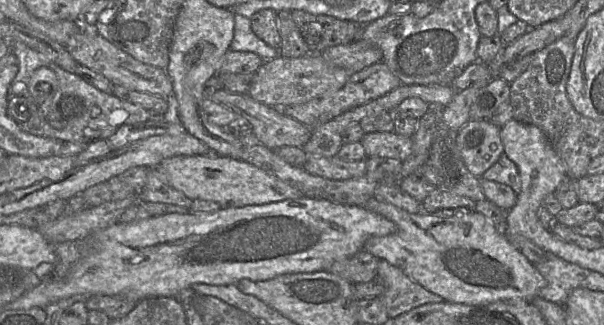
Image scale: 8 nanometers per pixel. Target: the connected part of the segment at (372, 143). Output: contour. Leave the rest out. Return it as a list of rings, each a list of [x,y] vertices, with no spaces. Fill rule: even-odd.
[[[371,132],[360,141],[365,149],[366,157],[393,158],[405,161],[413,153],[412,137],[392,132]]]

